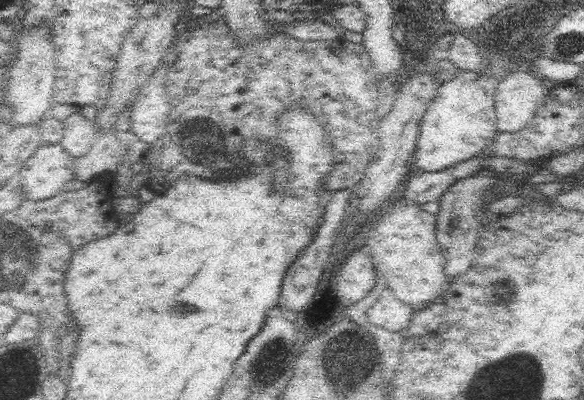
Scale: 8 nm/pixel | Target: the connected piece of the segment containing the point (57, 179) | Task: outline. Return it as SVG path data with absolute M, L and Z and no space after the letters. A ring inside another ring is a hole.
M40 146L22 168L22 188L30 200L44 200L58 194L74 182L74 158L60 146Z

